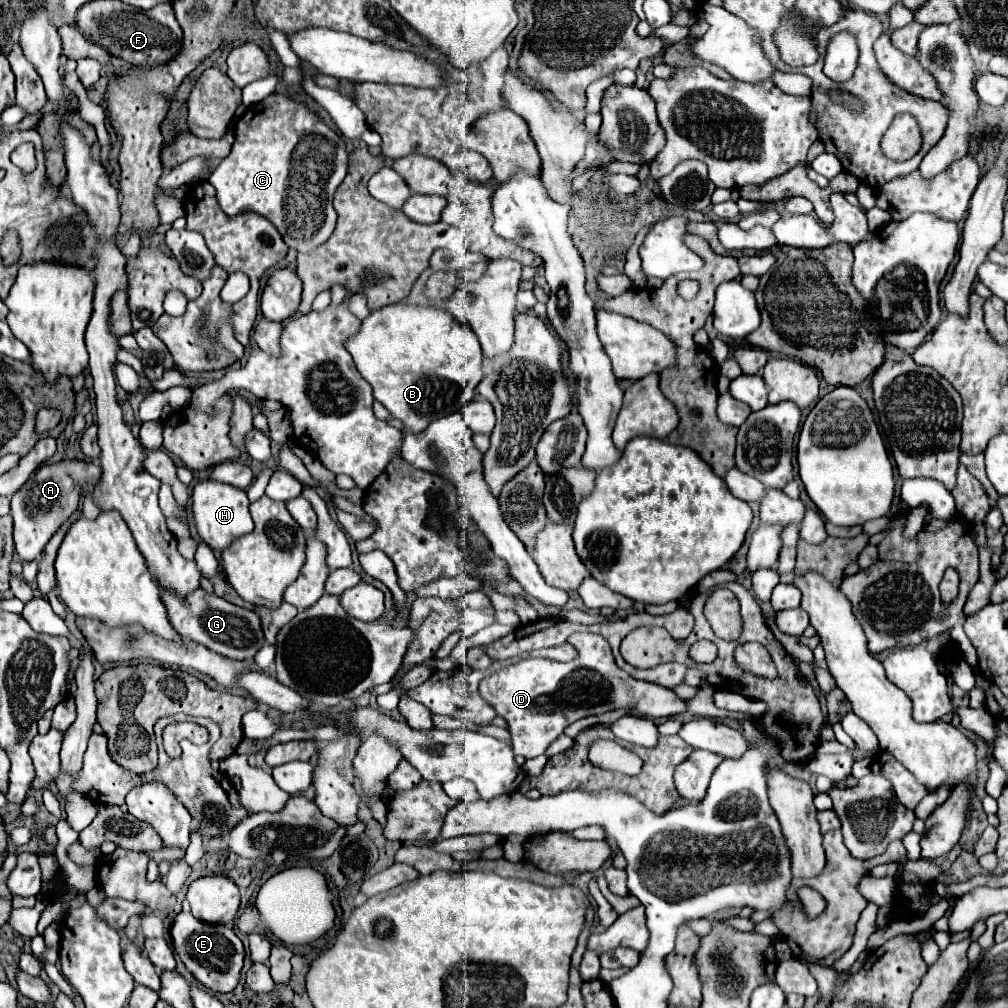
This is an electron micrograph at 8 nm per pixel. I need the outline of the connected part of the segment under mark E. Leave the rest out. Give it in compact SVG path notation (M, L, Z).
M180 912L174 918L170 934L176 954L202 986L210 988L212 992L232 992L236 988L244 964L244 946L232 928L208 924L196 920L190 912Z

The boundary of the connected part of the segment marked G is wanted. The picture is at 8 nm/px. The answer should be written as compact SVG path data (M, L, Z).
M164 586L160 588L160 596L162 602L166 604L170 624L180 636L200 642L210 650L220 652L222 656L228 656L232 660L252 660L258 654L258 650L266 644L262 622L256 612L234 606L216 594L206 592L202 586L196 588L192 594L188 594L184 600L180 600L174 592L170 592Z

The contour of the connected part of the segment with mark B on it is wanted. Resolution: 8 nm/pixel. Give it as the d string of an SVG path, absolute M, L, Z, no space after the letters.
M402 300L402 302L398 302L398 304L390 304L390 306L372 310L370 316L362 320L360 330L346 340L346 350L352 354L354 364L356 364L358 372L362 374L362 378L374 388L374 398L376 398L380 404L384 404L386 410L388 410L394 418L402 420L408 432L422 432L432 420L442 418L442 416L448 416L448 414L460 410L464 404L468 404L468 402L474 398L474 388L476 388L478 382L482 380L482 350L480 350L480 342L476 340L476 334L474 334L468 326L456 324L456 320L452 320L452 314L448 314L446 310L436 308L436 306L414 306L414 304L408 304L408 302Z

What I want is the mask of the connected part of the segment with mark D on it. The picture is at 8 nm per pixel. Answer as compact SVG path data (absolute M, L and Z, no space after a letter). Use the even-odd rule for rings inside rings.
M572 634L568 642L578 650L578 658L572 662L554 662L546 658L526 658L520 660L518 664L512 664L508 668L502 668L500 672L494 672L480 682L480 694L494 706L498 716L502 716L508 722L508 730L512 734L512 750L514 754L520 754L524 758L534 758L546 752L548 744L552 744L566 726L572 722L590 716L590 714L604 714L610 710L628 710L632 716L642 716L642 718L672 718L672 716L682 716L688 712L688 702L674 694L672 690L652 684L652 682L642 682L634 680L628 676L624 670L620 670L614 662L612 650L608 642L598 636L598 634Z

